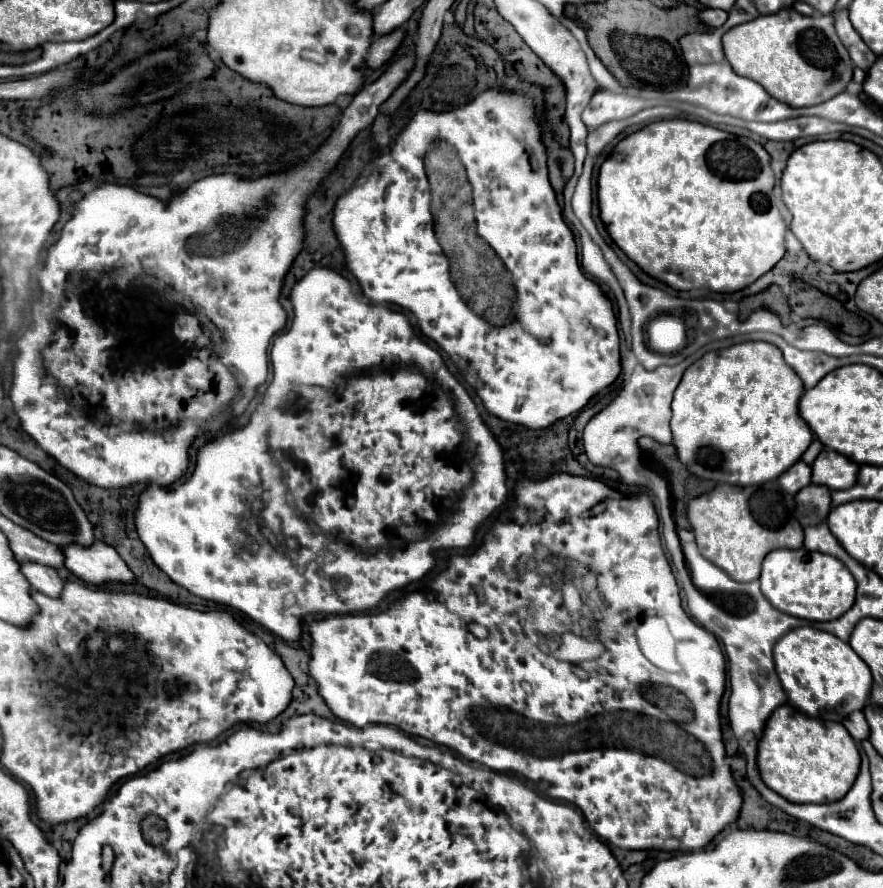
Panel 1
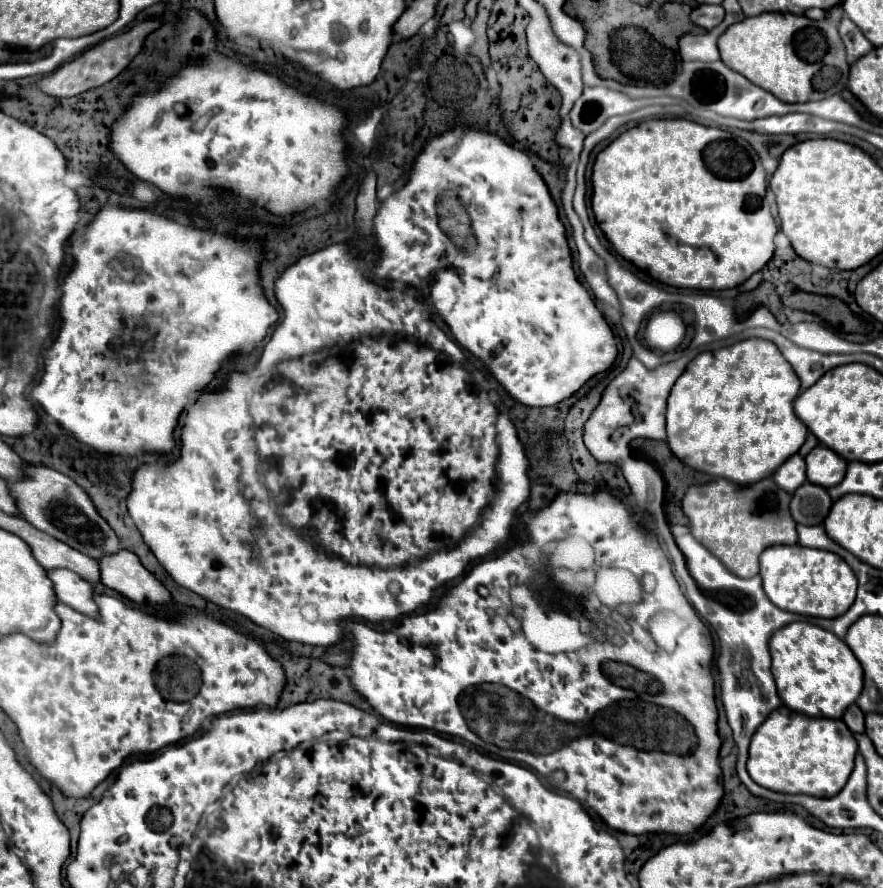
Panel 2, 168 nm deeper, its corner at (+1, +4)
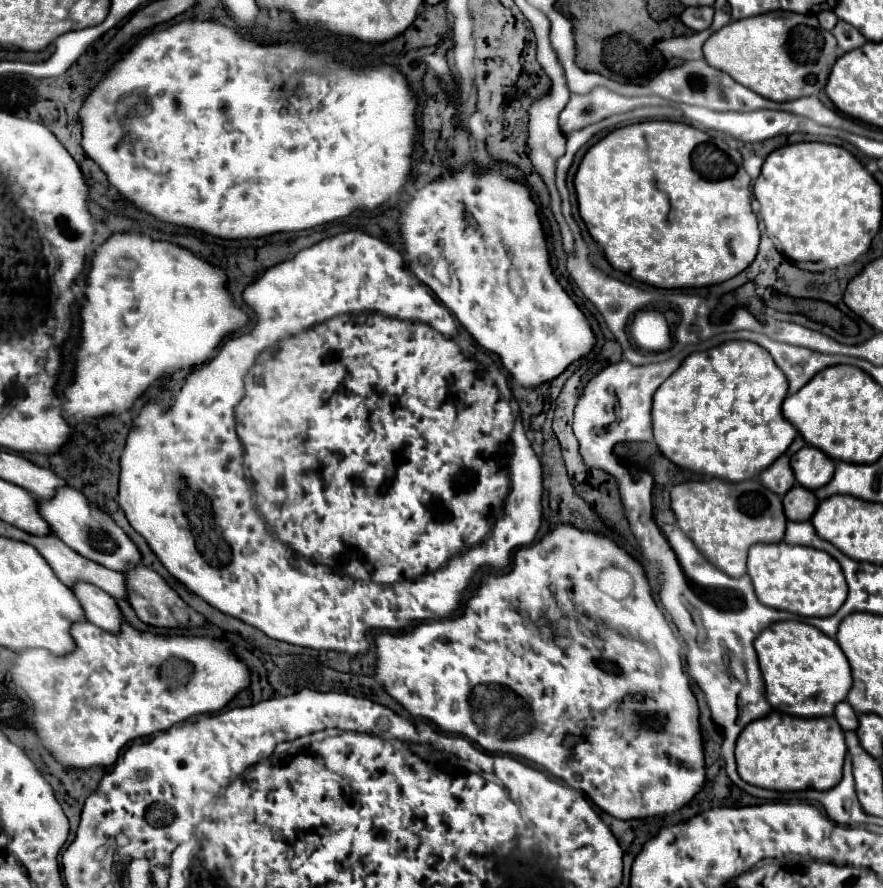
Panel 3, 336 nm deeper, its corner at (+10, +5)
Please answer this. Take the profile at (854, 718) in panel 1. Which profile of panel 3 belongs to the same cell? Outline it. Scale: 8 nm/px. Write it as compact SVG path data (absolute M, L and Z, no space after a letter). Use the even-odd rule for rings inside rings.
M841 702L835 708L835 718L837 718L837 722L839 722L839 726L843 730L855 730L859 726L857 724L857 714L855 714L855 710L847 702Z

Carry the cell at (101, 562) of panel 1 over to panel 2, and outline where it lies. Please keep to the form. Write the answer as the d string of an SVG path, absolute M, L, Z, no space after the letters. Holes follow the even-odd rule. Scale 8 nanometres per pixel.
M118 551L98 561L100 575L106 587L118 591L134 603L148 601L150 605L172 603L170 591L140 563L132 551Z

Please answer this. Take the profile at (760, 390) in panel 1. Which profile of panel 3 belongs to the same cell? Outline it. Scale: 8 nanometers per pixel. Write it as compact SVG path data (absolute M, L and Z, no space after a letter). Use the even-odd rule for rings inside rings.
M729 340L721 346L715 346L707 352L693 352L689 354L683 364L677 368L677 372L673 372L655 392L653 396L653 434L655 434L655 442L659 446L659 450L663 452L665 458L669 458L673 464L697 472L697 474L709 474L727 482L743 482L749 478L759 476L767 466L771 466L781 454L785 454L785 450L789 448L789 444L793 442L797 430L785 420L785 416L781 414L781 404L787 396L787 378L783 376L783 372L779 372L779 368L775 368L775 362L771 360L771 356L767 356L767 350L761 348L755 342L739 342L739 340Z

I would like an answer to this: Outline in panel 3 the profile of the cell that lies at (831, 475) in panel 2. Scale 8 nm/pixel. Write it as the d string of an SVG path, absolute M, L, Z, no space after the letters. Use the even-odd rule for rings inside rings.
M803 446L797 454L791 456L791 468L801 486L809 490L817 490L831 480L835 464L819 448Z

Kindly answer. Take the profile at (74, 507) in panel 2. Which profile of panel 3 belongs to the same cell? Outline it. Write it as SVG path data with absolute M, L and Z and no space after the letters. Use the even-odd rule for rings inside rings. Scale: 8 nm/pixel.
M59 486L55 490L55 496L49 500L37 500L37 510L41 518L49 524L51 534L55 534L59 540L63 540L69 548L79 552L81 556L111 568L111 570L125 570L133 564L141 562L141 554L135 548L135 544L125 536L121 528L107 516L103 510L95 508L79 490L71 486Z

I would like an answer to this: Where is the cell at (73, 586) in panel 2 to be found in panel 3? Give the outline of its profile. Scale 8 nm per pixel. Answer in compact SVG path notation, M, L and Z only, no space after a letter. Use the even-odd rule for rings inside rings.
M75 582L71 586L71 592L83 606L87 622L109 632L115 632L115 628L119 628L119 620L123 620L123 616L115 600L107 592L103 592L101 588L95 588L89 582Z

